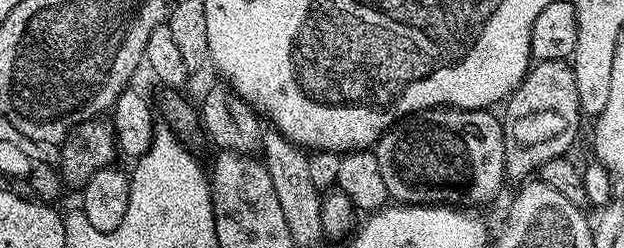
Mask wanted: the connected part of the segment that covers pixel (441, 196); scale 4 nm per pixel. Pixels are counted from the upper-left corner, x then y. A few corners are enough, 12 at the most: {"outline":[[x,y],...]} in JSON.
{"outline":[[422,109],[374,152],[389,198],[476,207],[499,195],[504,122]]}

